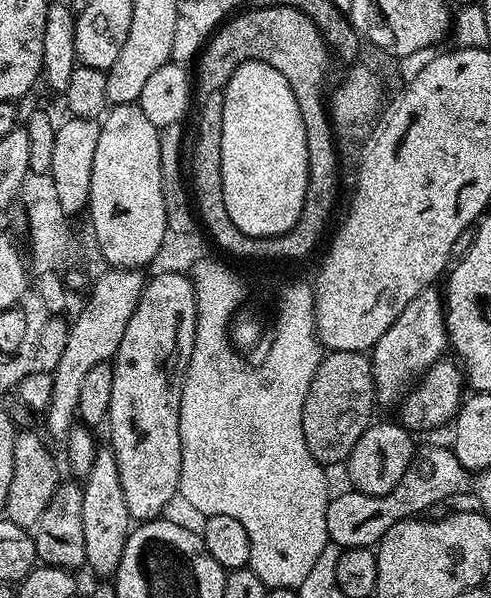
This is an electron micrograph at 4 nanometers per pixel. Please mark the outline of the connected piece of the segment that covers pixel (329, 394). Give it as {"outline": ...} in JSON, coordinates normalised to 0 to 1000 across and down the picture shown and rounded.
{"outline":[[[672,587],[652,605],[621,662],[617,721],[629,756],[666,783],[680,773],[705,774],[719,742],[756,711],[756,684],[766,679],[754,597],[739,589]]]}

